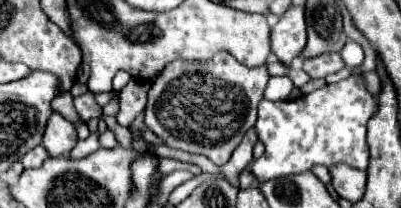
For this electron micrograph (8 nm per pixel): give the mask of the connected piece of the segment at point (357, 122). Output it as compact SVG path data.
M352 73L348 79L332 85L324 85L316 89L310 95L302 95L294 101L260 101L258 107L258 121L256 121L256 135L258 139L266 145L266 151L262 157L254 159L250 165L254 179L254 185L292 175L292 173L302 173L312 169L314 165L334 165L334 163L348 163L356 169L366 169L368 167L368 143L366 143L366 123L368 119L376 113L376 97L370 95L366 89L366 81L360 73Z

